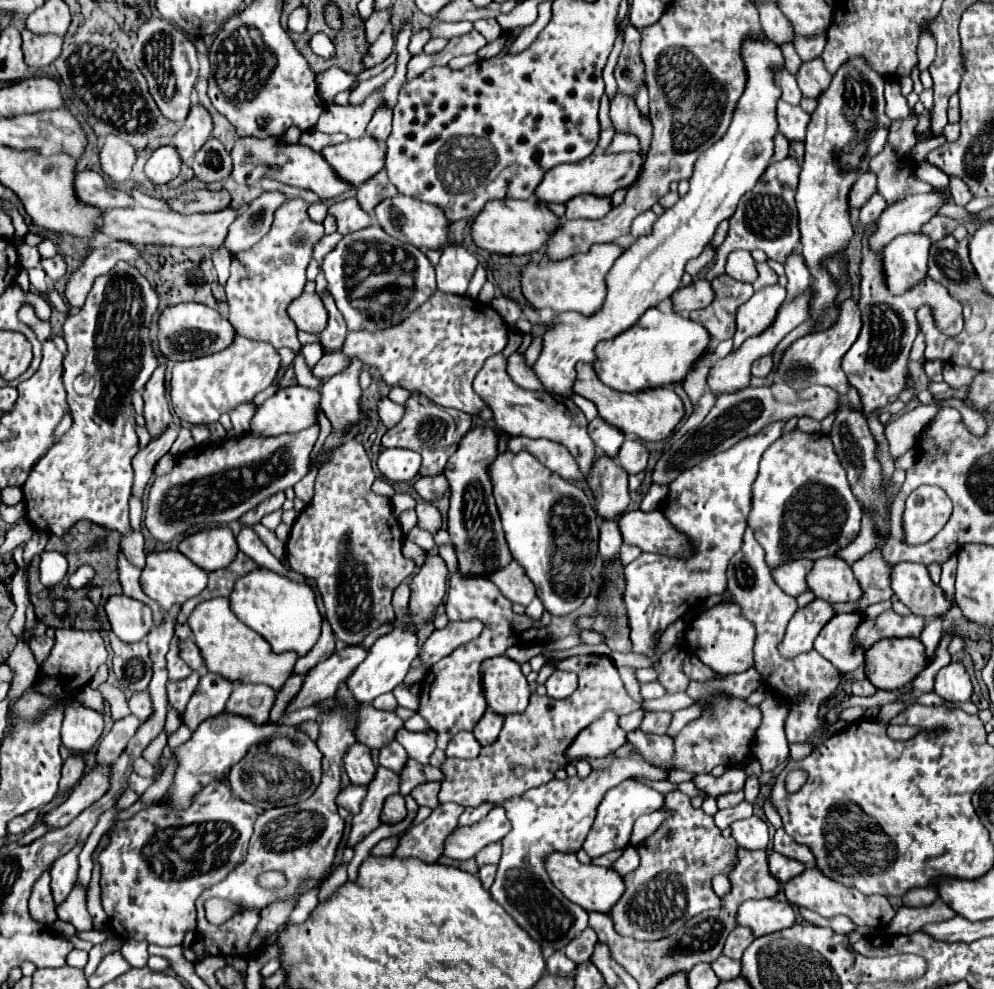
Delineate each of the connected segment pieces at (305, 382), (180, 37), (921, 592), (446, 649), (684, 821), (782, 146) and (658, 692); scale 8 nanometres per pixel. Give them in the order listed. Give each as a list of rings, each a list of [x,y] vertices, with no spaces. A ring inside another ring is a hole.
[[[299,354],[299,358],[295,358],[295,362],[293,362],[293,368],[295,368],[295,376],[297,376],[297,382],[301,384],[301,386],[307,386],[307,388],[315,388],[315,390],[319,390],[321,386],[323,386],[323,378],[317,378],[309,368],[307,368],[307,364],[305,364],[305,360],[303,360],[303,356]]]
[[[149,18],[141,24],[137,40],[133,44],[133,56],[143,76],[147,78],[149,92],[157,102],[163,116],[179,122],[185,120],[191,110],[191,92],[199,74],[199,60],[193,42],[163,18]]]
[[[895,564],[891,574],[891,588],[915,616],[943,618],[953,608],[953,602],[937,584],[933,584],[923,564]]]
[[[475,618],[461,620],[461,622],[449,622],[445,628],[433,630],[433,634],[427,638],[427,642],[423,646],[421,660],[425,664],[435,664],[441,658],[449,656],[461,644],[475,640],[481,634],[481,630],[483,630],[483,622],[475,620]]]
[[[681,792],[665,794],[661,810],[671,812],[671,818],[665,820],[649,838],[635,844],[641,864],[637,870],[623,876],[625,894],[611,908],[615,930],[621,936],[637,940],[661,940],[673,936],[685,922],[689,922],[689,918],[719,906],[721,900],[713,892],[711,880],[717,874],[729,874],[737,862],[735,840],[723,838],[713,816],[707,816],[703,810],[695,810],[689,796]],[[667,832],[671,832],[671,836],[665,836]]]
[[[777,134],[775,136],[775,154],[773,154],[773,160],[779,162],[783,158],[789,156],[789,142],[787,138],[783,138],[783,134]]]
[[[658,680],[649,682],[649,684],[643,684],[641,686],[641,696],[645,700],[653,700],[653,698],[661,698],[665,694],[665,688],[661,686]]]

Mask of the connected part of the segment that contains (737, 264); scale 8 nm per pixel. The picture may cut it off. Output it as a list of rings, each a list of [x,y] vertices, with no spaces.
[[[735,252],[735,254],[729,254],[729,258],[727,258],[727,274],[731,274],[731,278],[735,278],[739,282],[753,284],[759,276],[755,266],[757,266],[757,262],[747,252]]]

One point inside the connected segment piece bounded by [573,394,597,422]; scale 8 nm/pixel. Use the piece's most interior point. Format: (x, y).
(586, 406)

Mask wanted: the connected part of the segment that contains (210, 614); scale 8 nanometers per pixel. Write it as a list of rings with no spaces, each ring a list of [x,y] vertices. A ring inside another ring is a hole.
[[[211,598],[201,602],[199,606],[195,606],[187,622],[205,660],[205,668],[209,672],[221,674],[223,678],[235,684],[251,682],[251,684],[267,684],[271,688],[281,688],[285,680],[291,676],[297,654],[273,652],[271,646],[259,634],[255,634],[251,628],[239,622],[235,614],[231,614],[227,598]]]

